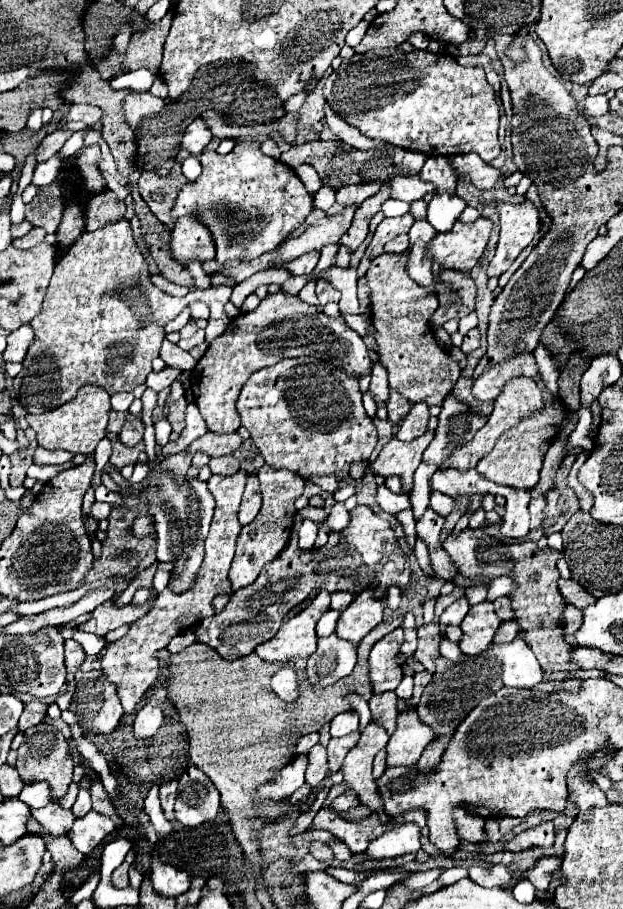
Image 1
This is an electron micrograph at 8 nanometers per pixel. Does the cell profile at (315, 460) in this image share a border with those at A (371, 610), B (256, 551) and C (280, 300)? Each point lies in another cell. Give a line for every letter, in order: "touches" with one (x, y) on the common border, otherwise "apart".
A: apart
B: touches (287, 470)
C: touches (280, 361)

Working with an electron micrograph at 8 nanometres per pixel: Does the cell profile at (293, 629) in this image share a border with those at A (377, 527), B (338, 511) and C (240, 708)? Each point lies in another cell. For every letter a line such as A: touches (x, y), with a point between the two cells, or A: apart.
A: touches (272, 636)
B: apart
C: touches (259, 657)

